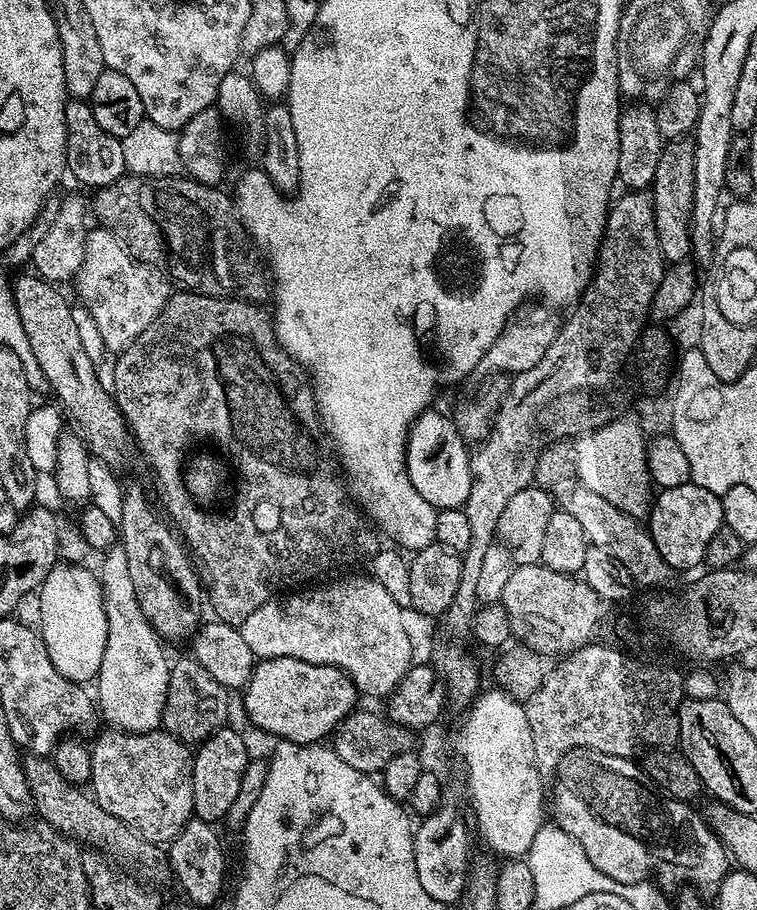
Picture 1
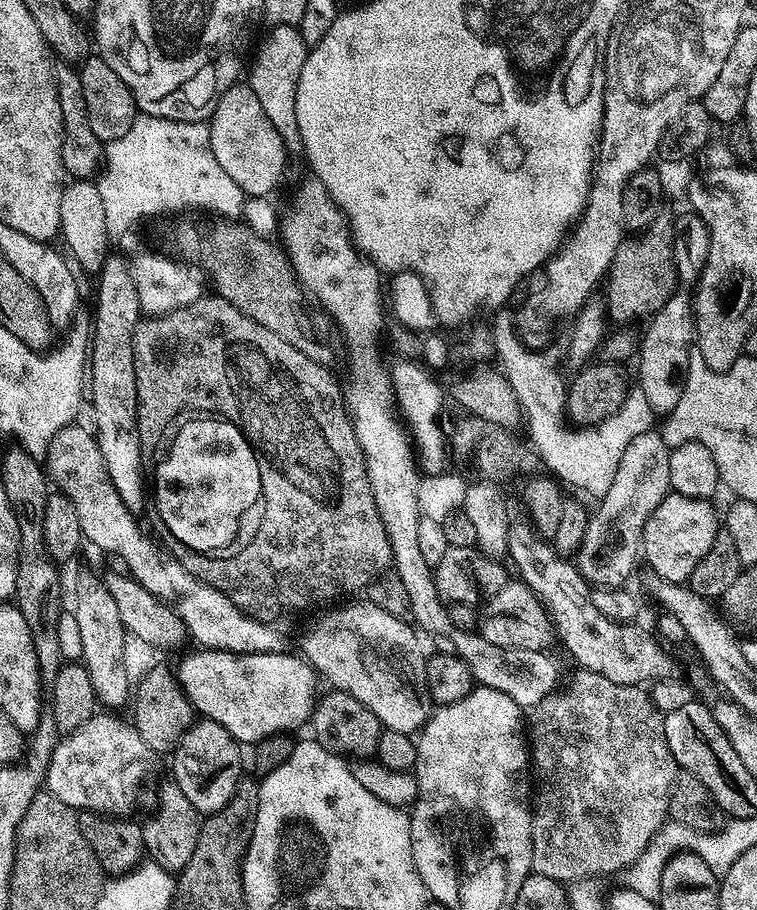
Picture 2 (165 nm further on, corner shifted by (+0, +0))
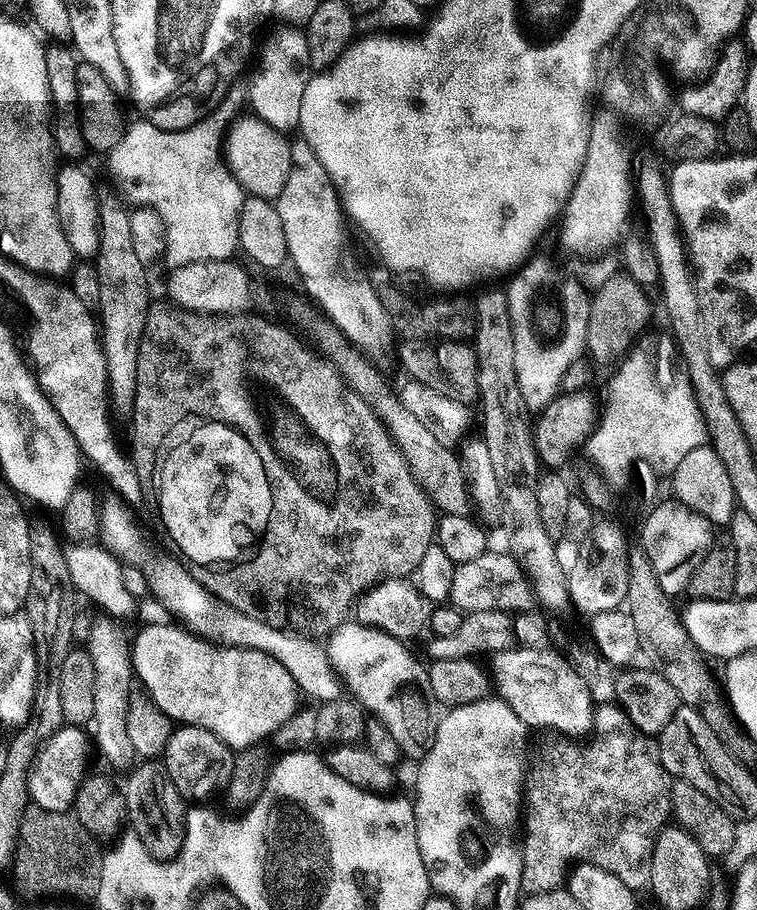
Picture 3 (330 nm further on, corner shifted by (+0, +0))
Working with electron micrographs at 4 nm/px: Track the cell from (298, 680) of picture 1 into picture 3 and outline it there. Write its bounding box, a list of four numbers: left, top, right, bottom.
[130,624,298,750]

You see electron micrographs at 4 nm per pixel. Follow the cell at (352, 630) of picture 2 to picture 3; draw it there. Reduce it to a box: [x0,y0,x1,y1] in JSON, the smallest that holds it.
[326,622,430,755]

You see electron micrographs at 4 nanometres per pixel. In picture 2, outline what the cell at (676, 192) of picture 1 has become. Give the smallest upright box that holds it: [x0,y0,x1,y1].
[606,214,678,322]

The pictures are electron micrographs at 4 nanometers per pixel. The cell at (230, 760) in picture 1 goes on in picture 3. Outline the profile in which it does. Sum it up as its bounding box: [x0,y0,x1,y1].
[162,724,234,802]

